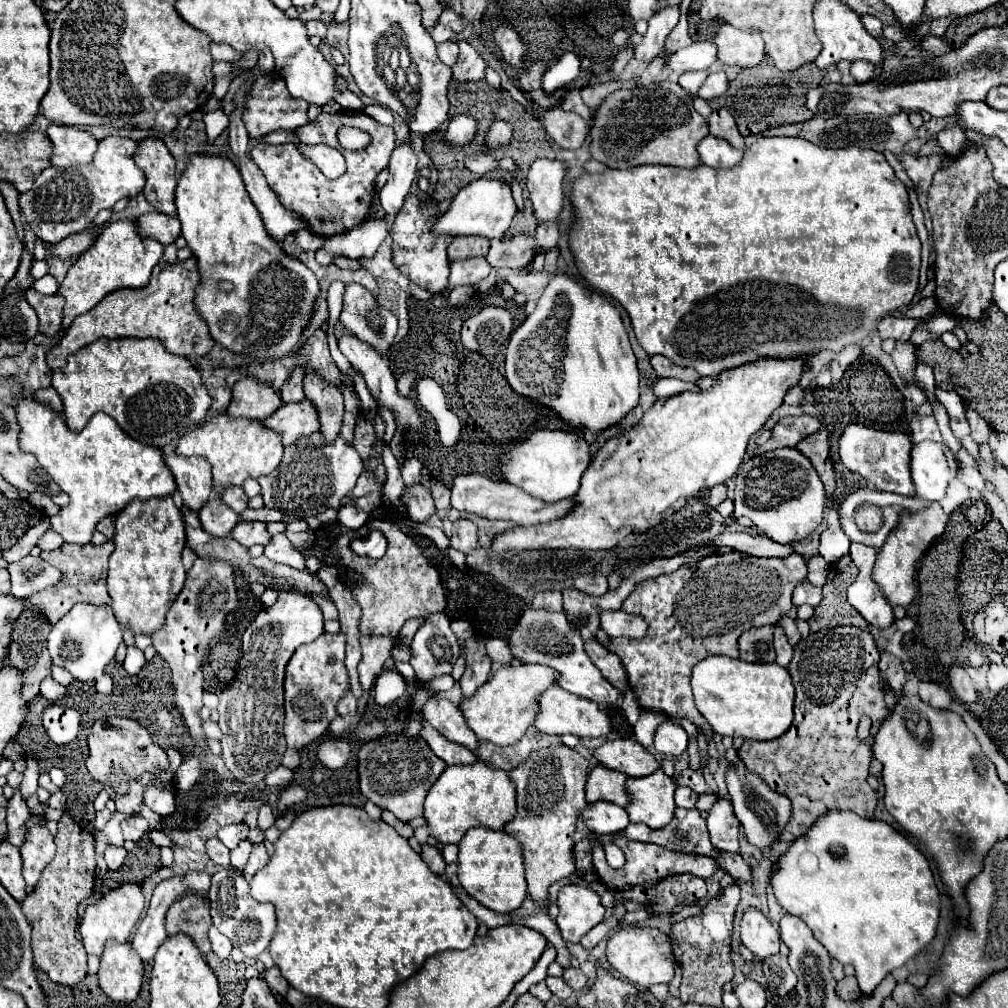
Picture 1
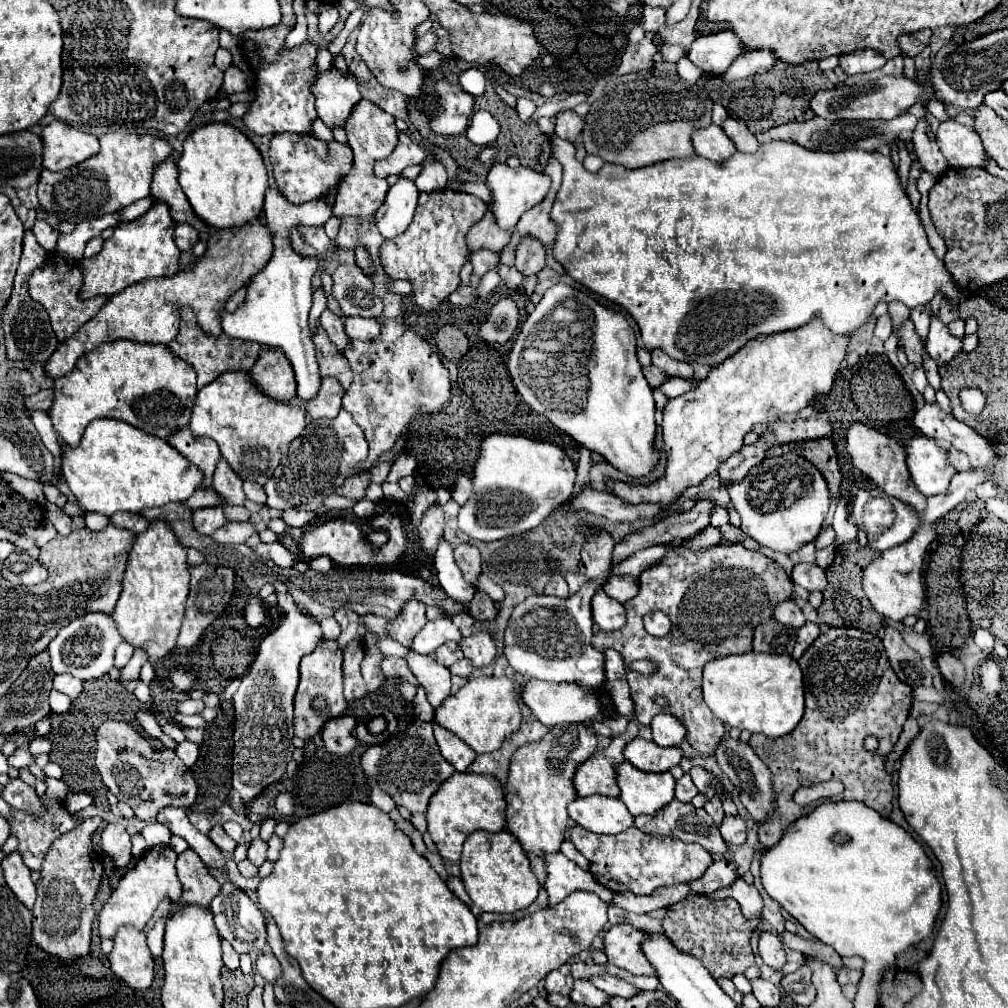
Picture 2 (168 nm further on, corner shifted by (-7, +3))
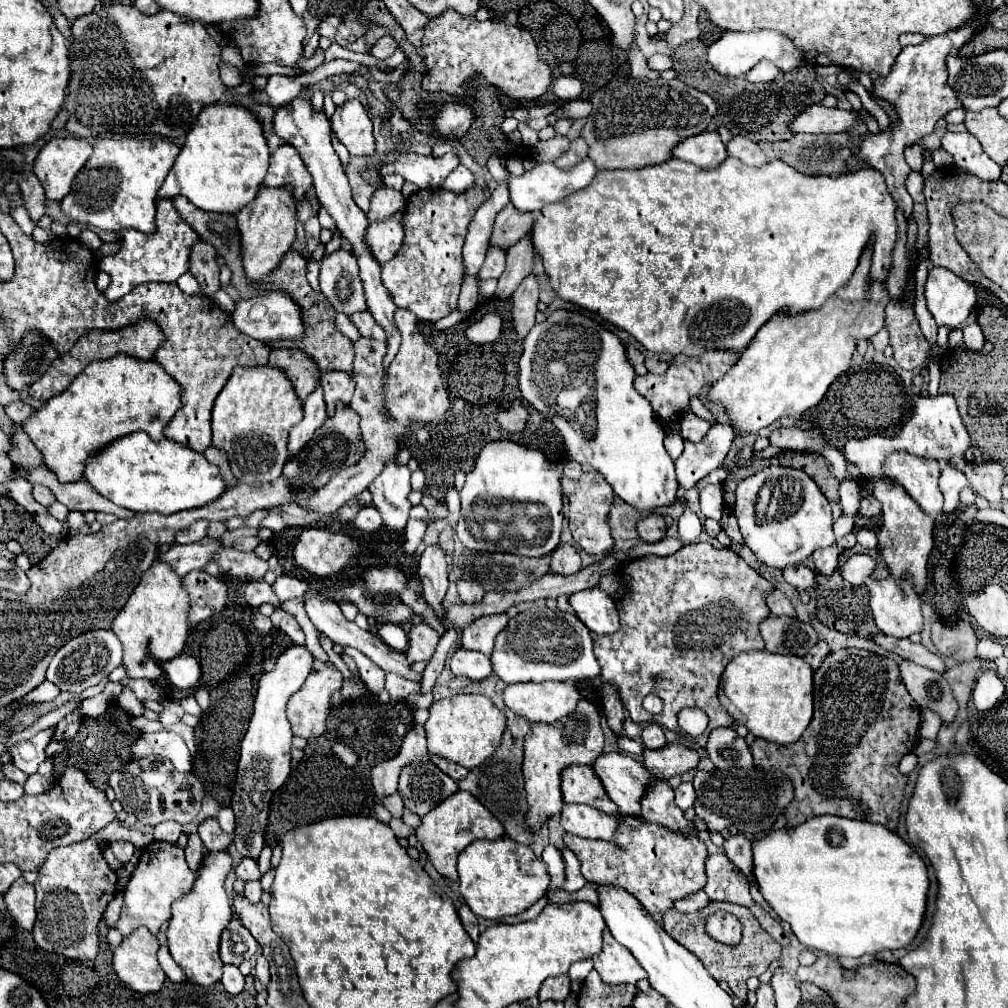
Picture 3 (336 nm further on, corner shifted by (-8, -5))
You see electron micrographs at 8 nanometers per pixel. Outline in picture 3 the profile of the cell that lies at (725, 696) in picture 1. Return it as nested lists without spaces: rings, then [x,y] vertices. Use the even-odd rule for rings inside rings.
[[[767,650],[741,652],[737,658],[729,662],[729,666],[723,672],[719,688],[721,704],[725,704],[735,722],[745,724],[749,732],[755,734],[757,738],[765,738],[777,744],[797,742],[813,718],[813,672],[815,670],[799,656],[781,656],[781,654],[771,654]]]

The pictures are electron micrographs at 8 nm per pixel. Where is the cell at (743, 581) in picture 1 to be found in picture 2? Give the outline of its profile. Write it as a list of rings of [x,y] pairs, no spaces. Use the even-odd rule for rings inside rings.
[[[720,544],[716,548],[710,548],[706,552],[668,552],[668,556],[664,556],[664,560],[652,568],[648,568],[646,572],[640,574],[640,592],[636,598],[628,600],[624,606],[628,610],[628,622],[624,628],[616,630],[616,632],[598,632],[592,636],[592,646],[600,652],[604,652],[606,648],[614,648],[622,654],[624,662],[630,666],[634,660],[650,660],[656,666],[656,672],[652,674],[640,674],[634,670],[628,670],[628,684],[630,684],[630,694],[634,700],[634,710],[636,710],[636,720],[644,726],[648,726],[652,722],[652,718],[660,712],[668,712],[674,714],[678,720],[682,720],[682,724],[686,726],[686,740],[702,754],[712,756],[716,746],[722,742],[722,738],[726,736],[726,728],[720,720],[716,720],[716,716],[712,716],[710,708],[704,704],[702,692],[700,692],[700,672],[702,666],[708,660],[726,656],[726,654],[746,654],[750,652],[750,630],[756,628],[760,624],[760,620],[764,618],[772,618],[774,606],[778,606],[784,600],[790,600],[794,596],[794,584],[790,580],[790,576],[786,574],[784,566],[770,560],[768,556],[754,552],[754,550],[746,550],[742,544]],[[660,610],[664,612],[670,622],[672,628],[664,638],[656,638],[650,636],[644,626],[642,626],[642,618],[648,612]],[[662,696],[666,698],[668,706],[660,706],[656,704],[656,698]]]

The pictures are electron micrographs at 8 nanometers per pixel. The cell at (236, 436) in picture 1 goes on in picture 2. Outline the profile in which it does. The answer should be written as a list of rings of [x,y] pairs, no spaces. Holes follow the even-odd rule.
[[[224,372],[212,384],[198,392],[196,408],[190,420],[194,436],[212,438],[220,446],[222,458],[242,480],[264,484],[272,476],[272,468],[280,464],[288,452],[288,444],[300,436],[306,426],[304,410],[292,402],[276,402],[250,384],[246,372]]]

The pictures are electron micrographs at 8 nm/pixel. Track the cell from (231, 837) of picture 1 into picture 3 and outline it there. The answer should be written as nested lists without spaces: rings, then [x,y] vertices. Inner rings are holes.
[[[219,806],[219,814],[217,814],[217,822],[221,824],[221,828],[227,832],[227,834],[233,834],[233,828],[235,828],[235,816],[233,816],[233,810],[229,806]]]

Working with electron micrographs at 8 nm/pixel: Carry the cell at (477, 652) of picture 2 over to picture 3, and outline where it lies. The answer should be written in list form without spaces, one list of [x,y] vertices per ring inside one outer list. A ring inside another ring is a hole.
[[[491,614],[477,618],[463,630],[463,648],[477,650],[489,656],[489,652],[493,652],[495,636],[505,628],[507,620],[507,614]]]

